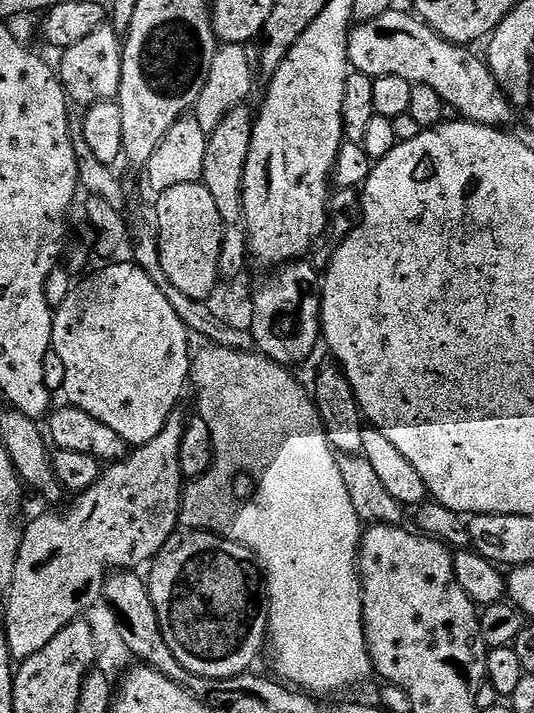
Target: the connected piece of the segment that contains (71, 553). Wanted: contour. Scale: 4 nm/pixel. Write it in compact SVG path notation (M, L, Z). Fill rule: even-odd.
M173 414L166 426L162 426L162 434L158 434L158 438L139 445L124 459L109 463L100 477L73 499L76 501L69 512L49 511L52 512L49 516L40 516L28 529L23 529L14 578L6 590L8 609L2 620L13 661L23 662L38 654L54 634L101 603L106 574L113 570L136 570L141 567L139 564L147 565L155 560L170 537L176 535L180 524L180 501L186 487L178 466L178 450L182 450L185 423L185 417Z

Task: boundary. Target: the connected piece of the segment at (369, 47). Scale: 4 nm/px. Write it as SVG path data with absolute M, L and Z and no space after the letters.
M399 10L384 12L381 17L372 21L357 23L348 37L348 63L363 76L375 78L386 74L398 74L398 78L406 78L406 82L411 84L430 86L430 90L435 90L443 98L445 105L450 106L451 111L453 108L456 111L453 113L459 114L463 119L472 120L476 124L485 124L491 128L508 126L512 116L514 120L512 103L504 95L504 89L498 86L487 63L481 57L479 60L472 51L471 47L451 44L449 40L442 39L423 20L412 14L407 16Z

